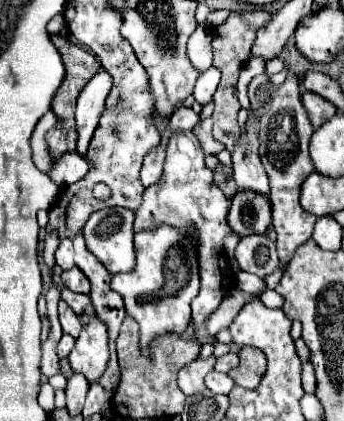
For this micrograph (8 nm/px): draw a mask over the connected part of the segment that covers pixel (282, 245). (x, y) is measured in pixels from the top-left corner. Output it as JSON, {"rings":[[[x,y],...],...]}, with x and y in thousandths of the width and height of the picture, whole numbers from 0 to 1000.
{"rings":[[[834,171],[834,190],[799,214],[788,242],[753,266],[730,266],[741,290],[753,295],[753,371],[770,394],[788,437],[788,494],[794,494],[794,537],[805,546],[805,599],[817,622],[840,622],[852,599],[904,565],[916,513],[887,504],[869,485],[869,456],[881,428],[916,404],[898,371],[898,328],[910,318],[910,299],[892,261],[875,242],[875,200],[858,171]]]}

